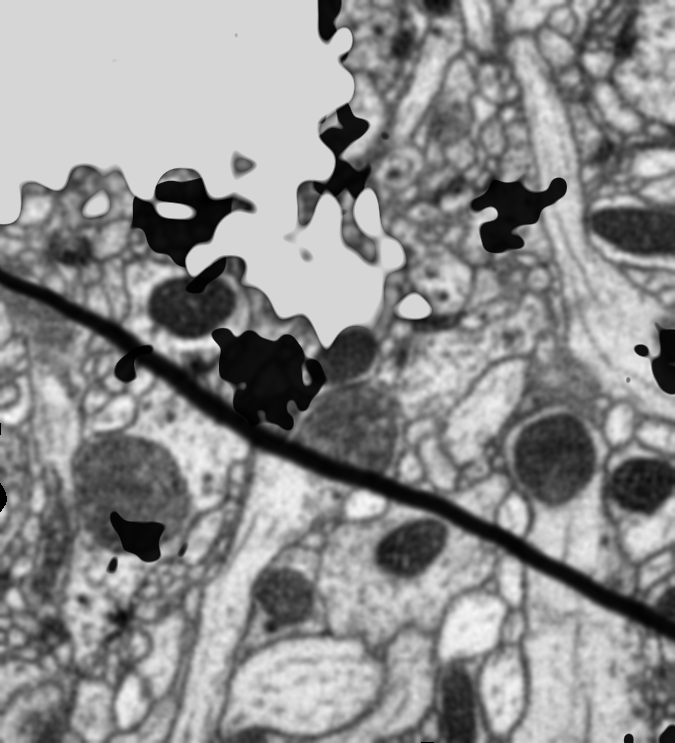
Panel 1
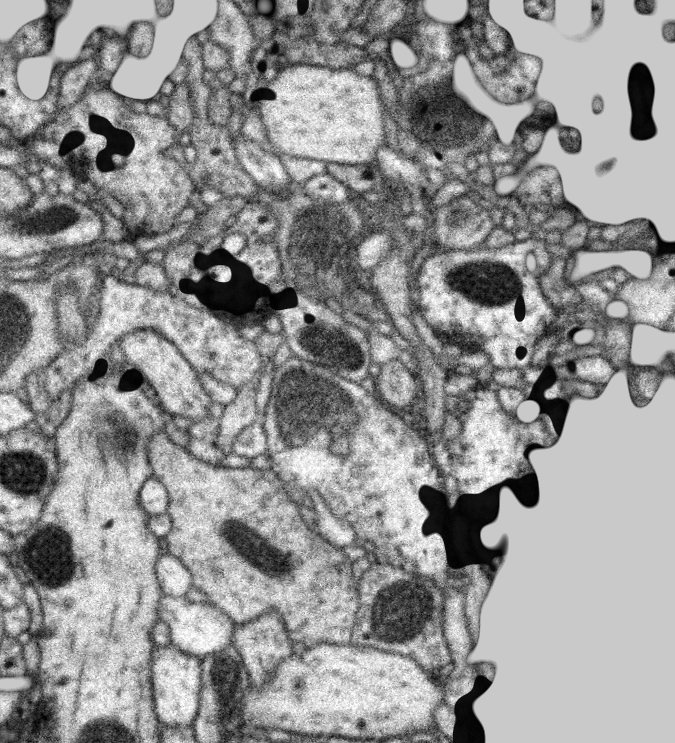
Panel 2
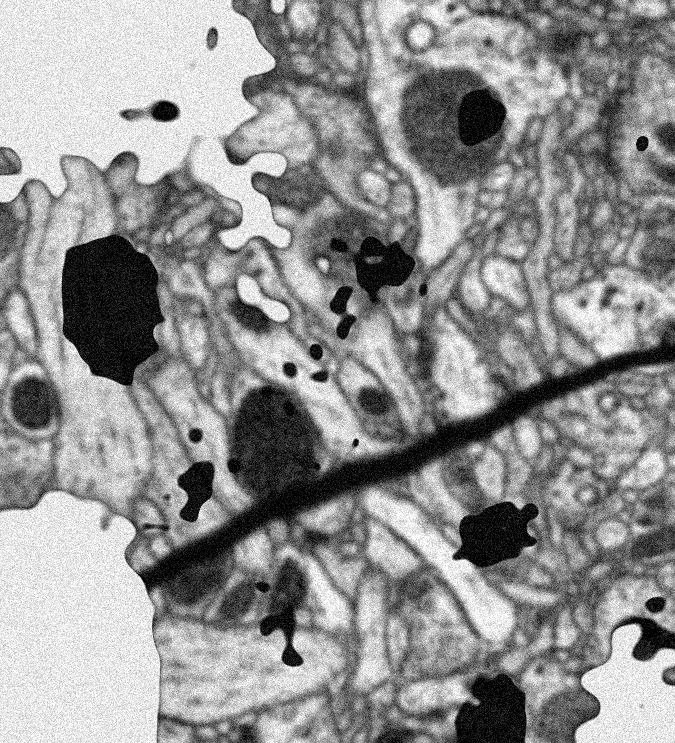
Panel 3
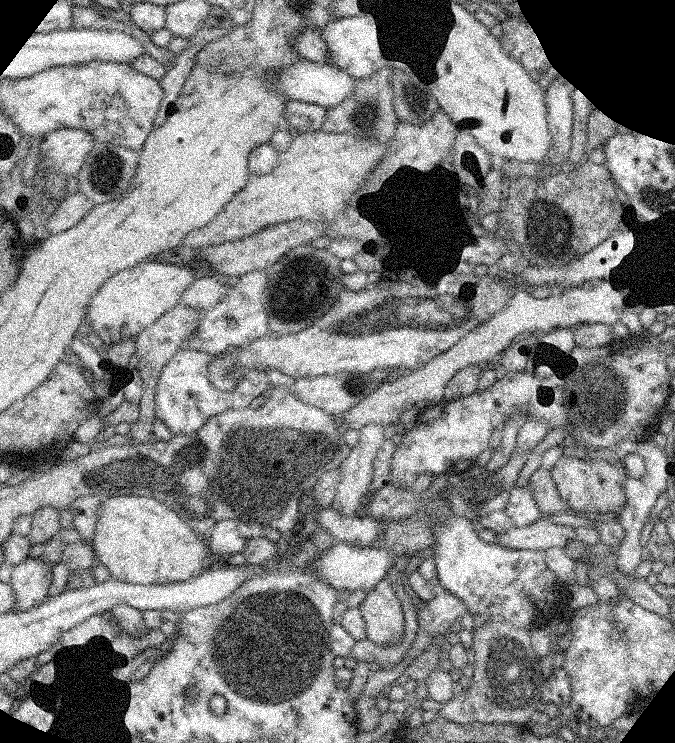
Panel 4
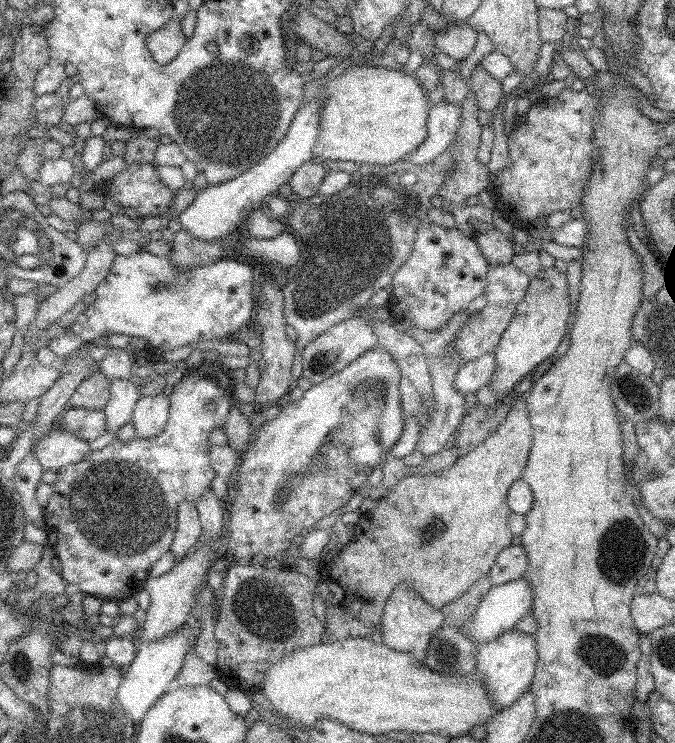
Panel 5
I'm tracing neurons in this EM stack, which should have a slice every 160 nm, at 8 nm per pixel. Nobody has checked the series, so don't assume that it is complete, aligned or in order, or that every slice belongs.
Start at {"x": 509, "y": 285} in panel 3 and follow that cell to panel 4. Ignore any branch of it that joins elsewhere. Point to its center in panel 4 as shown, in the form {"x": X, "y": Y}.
{"x": 344, "y": 565}

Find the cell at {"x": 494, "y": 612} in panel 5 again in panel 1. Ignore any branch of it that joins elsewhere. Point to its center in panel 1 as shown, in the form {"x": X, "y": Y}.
{"x": 472, "y": 623}

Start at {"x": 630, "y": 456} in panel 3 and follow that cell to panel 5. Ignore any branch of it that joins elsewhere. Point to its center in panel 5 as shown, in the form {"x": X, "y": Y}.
{"x": 88, "y": 425}

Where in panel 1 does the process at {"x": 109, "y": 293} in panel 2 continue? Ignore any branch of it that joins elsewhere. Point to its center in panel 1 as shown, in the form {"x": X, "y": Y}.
{"x": 437, "y": 368}

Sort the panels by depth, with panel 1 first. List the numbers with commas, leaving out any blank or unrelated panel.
1, 2, 5, 4, 3

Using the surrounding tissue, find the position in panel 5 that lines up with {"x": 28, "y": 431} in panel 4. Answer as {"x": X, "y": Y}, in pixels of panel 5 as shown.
{"x": 548, "y": 137}

